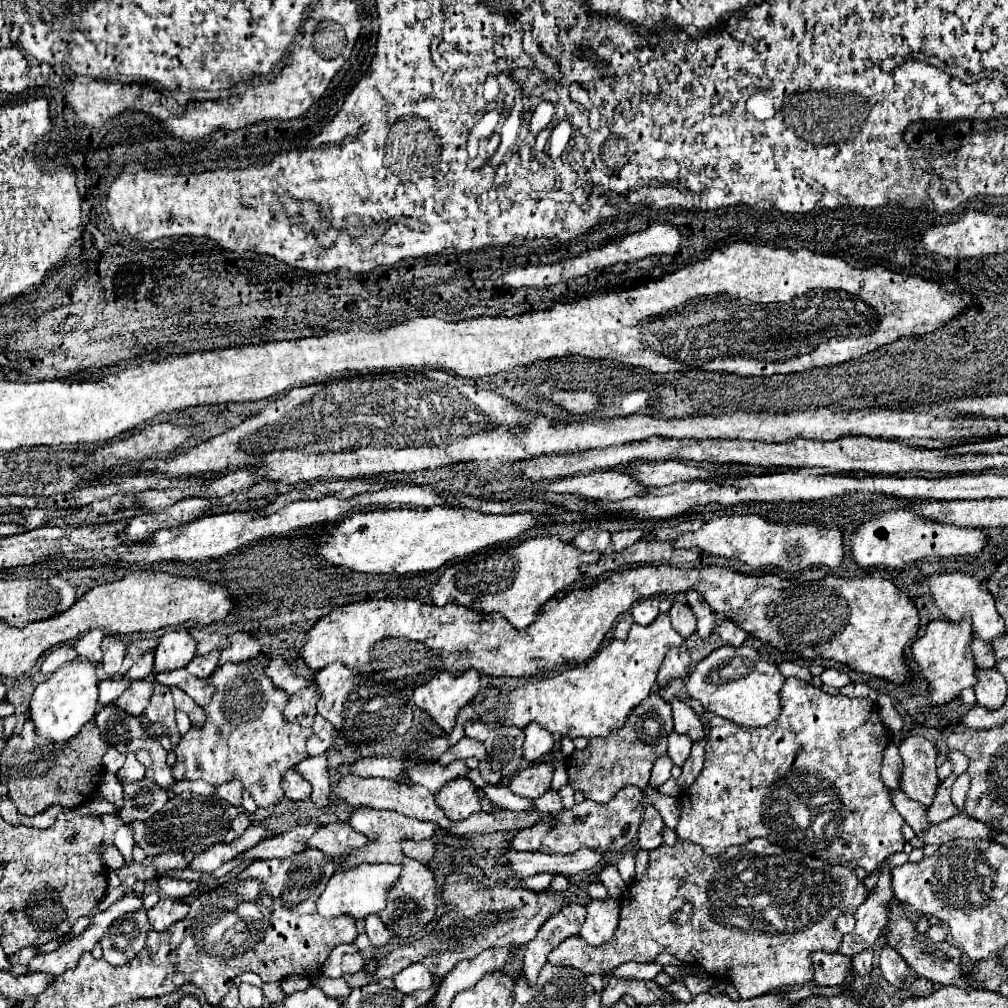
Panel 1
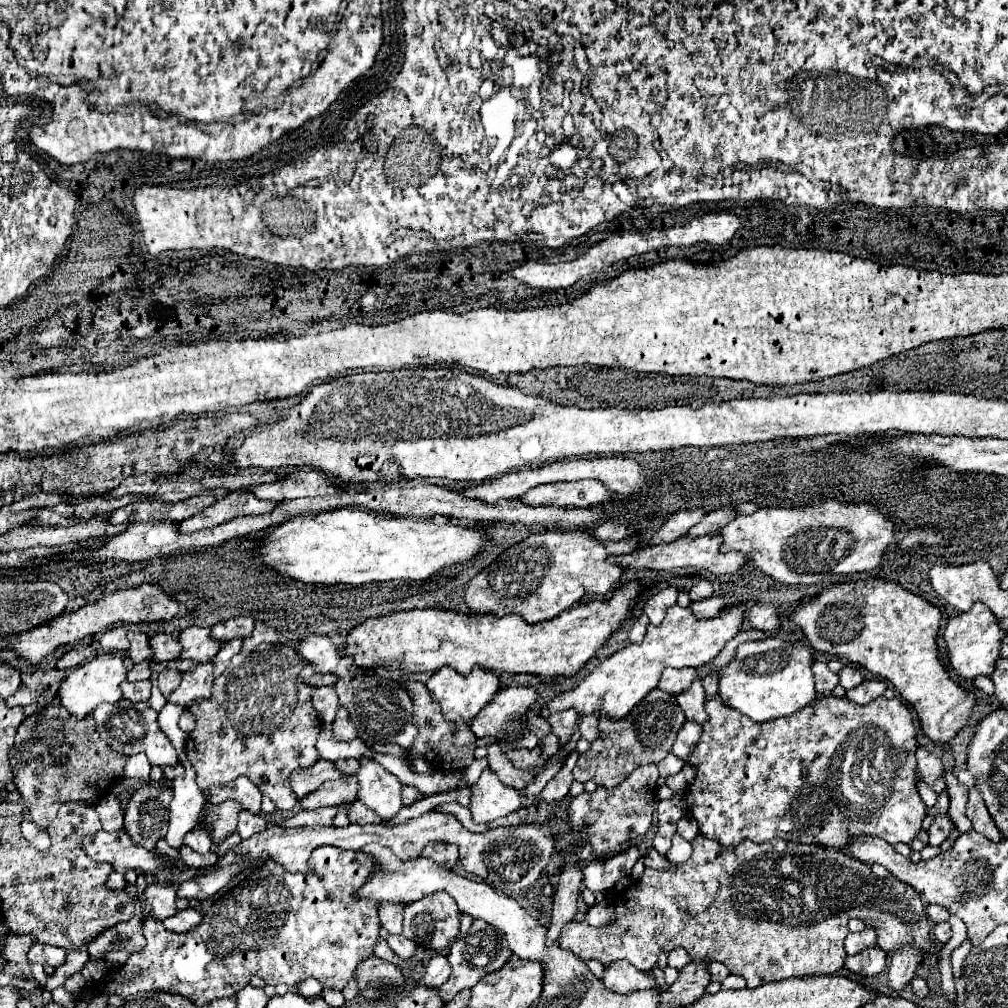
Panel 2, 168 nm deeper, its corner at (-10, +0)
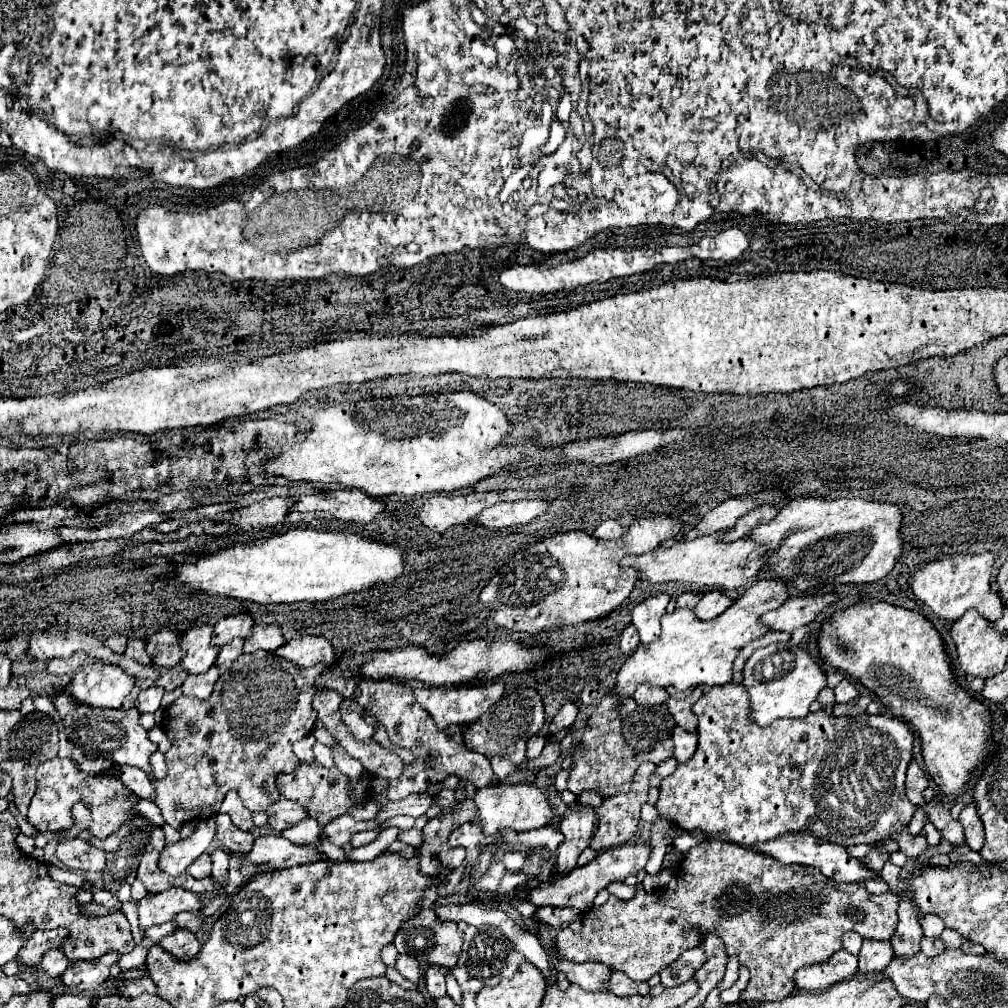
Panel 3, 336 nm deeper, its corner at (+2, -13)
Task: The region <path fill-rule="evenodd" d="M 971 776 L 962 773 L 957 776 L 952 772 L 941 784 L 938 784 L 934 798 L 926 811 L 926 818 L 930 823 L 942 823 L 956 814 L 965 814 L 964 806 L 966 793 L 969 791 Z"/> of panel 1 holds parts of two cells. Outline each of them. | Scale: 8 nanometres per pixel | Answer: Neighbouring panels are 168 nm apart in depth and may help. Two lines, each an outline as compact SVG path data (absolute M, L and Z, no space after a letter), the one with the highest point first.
M952 772L938 784L933 801L926 811L926 818L930 823L942 823L959 813L957 806L951 801L951 789L955 780L957 775Z
M962 773L962 775L957 776L957 780L953 782L951 789L951 801L957 806L958 812L960 814L965 814L964 806L966 793L969 791L969 786L971 784L971 776L969 773Z

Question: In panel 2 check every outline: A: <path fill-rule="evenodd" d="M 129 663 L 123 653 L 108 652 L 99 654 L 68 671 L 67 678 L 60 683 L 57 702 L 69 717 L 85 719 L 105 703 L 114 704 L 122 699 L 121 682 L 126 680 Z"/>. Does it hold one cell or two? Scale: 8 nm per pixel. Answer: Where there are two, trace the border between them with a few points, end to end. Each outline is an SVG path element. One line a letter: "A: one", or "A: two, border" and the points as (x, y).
A: one

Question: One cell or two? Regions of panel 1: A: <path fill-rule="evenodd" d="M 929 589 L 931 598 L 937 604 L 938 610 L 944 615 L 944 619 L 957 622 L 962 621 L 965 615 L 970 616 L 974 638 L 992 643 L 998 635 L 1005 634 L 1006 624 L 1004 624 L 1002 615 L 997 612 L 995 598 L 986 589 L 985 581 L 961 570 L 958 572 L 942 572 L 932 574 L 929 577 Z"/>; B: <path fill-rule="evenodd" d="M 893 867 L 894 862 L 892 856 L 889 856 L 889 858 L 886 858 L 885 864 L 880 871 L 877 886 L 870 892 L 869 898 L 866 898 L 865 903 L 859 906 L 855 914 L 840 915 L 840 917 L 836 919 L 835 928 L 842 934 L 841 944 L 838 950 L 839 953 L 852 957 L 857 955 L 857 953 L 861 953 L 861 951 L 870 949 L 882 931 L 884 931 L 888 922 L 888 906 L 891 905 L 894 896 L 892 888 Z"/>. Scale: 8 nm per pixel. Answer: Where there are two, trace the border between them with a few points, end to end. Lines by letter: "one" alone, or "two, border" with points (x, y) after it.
A: one
B: two, border (854, 914), (854, 927), (849, 932), (842, 934)

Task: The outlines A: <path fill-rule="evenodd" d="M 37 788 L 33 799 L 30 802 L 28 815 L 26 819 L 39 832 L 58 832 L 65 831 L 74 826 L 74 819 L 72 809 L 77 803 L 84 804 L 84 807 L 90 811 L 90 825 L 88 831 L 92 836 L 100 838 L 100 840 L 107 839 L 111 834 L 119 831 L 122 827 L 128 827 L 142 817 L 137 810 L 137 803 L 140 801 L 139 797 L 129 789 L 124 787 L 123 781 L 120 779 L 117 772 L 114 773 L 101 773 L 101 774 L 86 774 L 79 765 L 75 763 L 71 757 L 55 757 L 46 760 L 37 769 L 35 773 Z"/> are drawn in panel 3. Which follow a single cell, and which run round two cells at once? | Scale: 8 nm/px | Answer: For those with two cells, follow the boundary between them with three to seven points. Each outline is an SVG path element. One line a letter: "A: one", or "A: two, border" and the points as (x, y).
A: one

